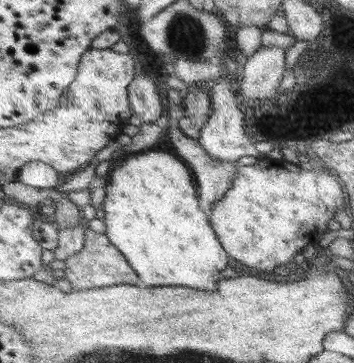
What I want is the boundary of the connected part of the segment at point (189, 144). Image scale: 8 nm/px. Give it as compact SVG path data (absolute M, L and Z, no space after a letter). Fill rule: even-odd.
M171 118L166 119L166 122L170 142L195 175L203 205L209 207L216 201L222 200L222 197L234 186L238 174L237 162L215 159L199 140L185 135L177 122Z

